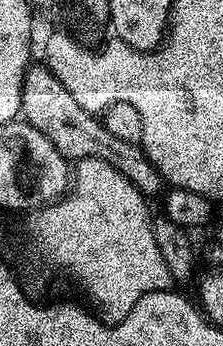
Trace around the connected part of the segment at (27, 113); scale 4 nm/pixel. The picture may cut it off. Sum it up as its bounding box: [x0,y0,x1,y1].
[20,63,163,198]

